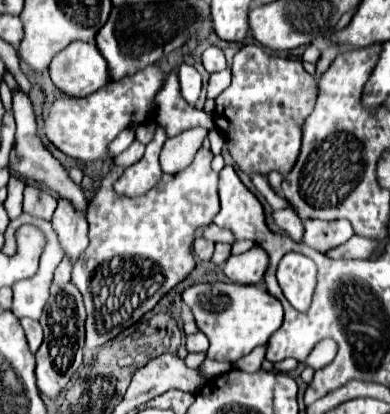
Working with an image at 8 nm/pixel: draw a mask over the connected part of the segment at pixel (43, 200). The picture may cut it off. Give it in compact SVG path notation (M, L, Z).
M26 184L24 210L34 214L34 216L38 216L38 218L50 220L54 210L56 210L56 198L50 192L46 192L40 186L36 186L36 184Z

